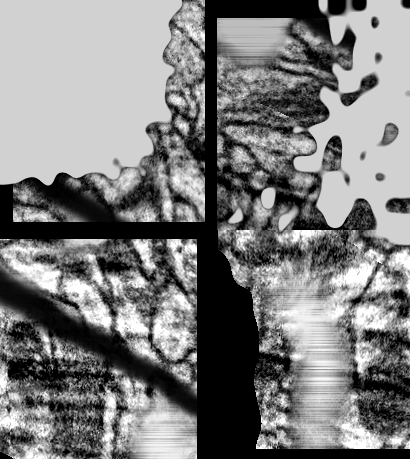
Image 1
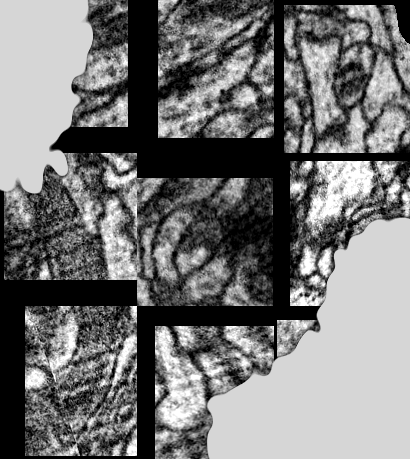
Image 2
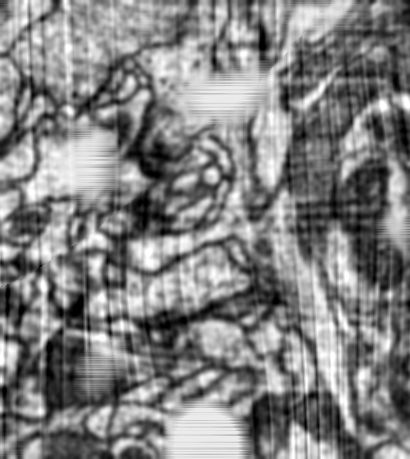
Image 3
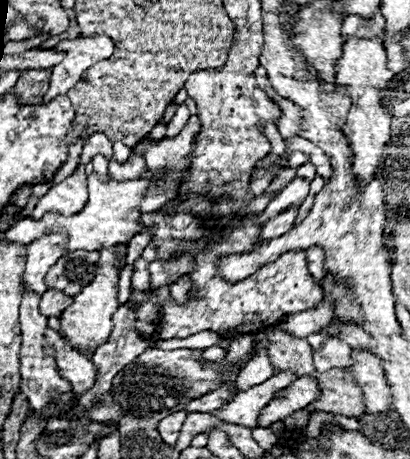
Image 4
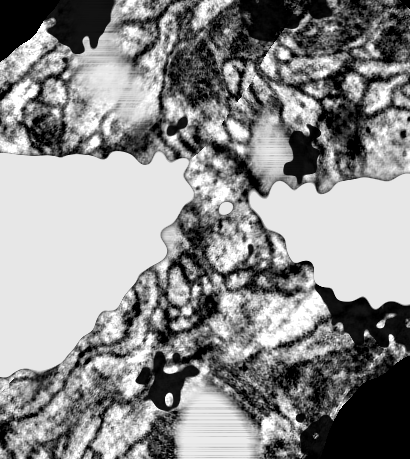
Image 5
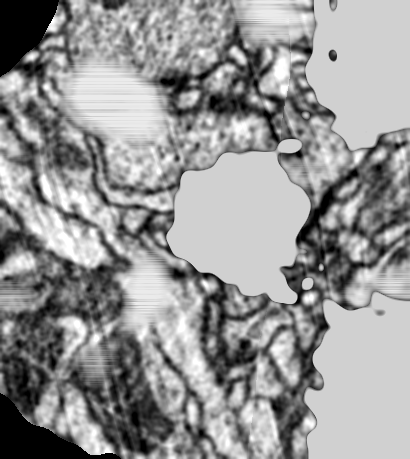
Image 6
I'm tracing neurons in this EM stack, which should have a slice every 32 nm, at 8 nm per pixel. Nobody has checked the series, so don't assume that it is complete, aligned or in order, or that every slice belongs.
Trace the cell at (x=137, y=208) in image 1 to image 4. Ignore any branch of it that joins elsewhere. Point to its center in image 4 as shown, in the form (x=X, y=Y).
(x=84, y=325)

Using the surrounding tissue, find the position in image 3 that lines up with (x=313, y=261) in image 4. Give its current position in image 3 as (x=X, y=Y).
(x=236, y=249)

